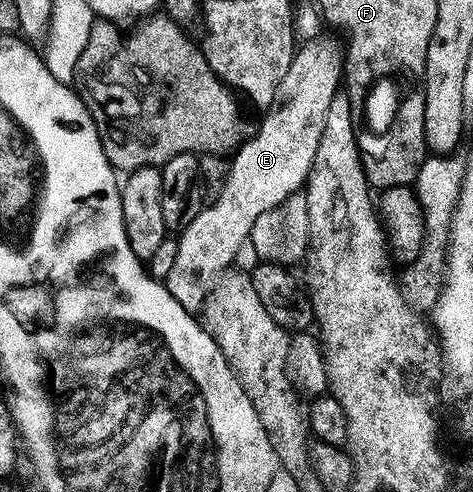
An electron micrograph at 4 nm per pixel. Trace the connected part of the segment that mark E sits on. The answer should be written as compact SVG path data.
M320 36L309 46L302 60L311 64L311 68L298 68L297 61L290 62L257 132L249 135L233 153L219 194L179 233L178 255L166 277L166 285L190 312L199 311L212 282L249 241L258 216L277 209L306 183L328 108L342 84L344 57L341 43L334 38Z

